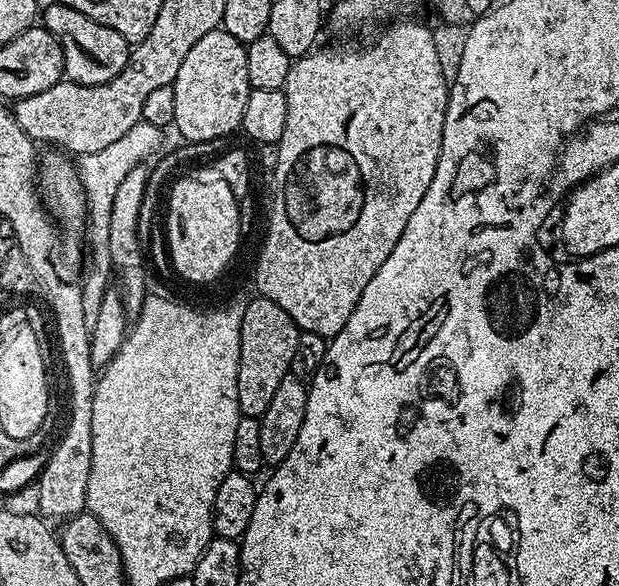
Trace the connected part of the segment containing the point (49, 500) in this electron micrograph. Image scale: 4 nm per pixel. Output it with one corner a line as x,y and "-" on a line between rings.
82,357
70,365
70,361
62,365
64,375
68,377
70,389
70,413
66,429
53,453
46,458
46,465
36,478
39,489
39,505
37,512
43,518
65,521
86,509
88,475
92,467
92,399
96,370
94,365
86,365

